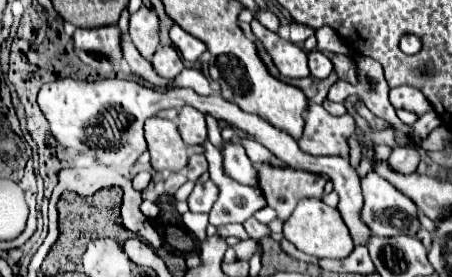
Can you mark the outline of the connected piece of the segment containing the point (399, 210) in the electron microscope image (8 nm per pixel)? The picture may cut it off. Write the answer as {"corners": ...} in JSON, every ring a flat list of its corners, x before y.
{"corners":[[371,172,361,180,361,188,363,188,363,196,365,196,365,206,363,206,363,222,373,230,373,234,377,236,399,236,399,234,407,234,407,236,417,236,417,232,421,230,421,222,419,222,419,210,415,206,415,202,411,202,409,196,401,194,391,182,387,182,385,178,381,178,379,174]]}

